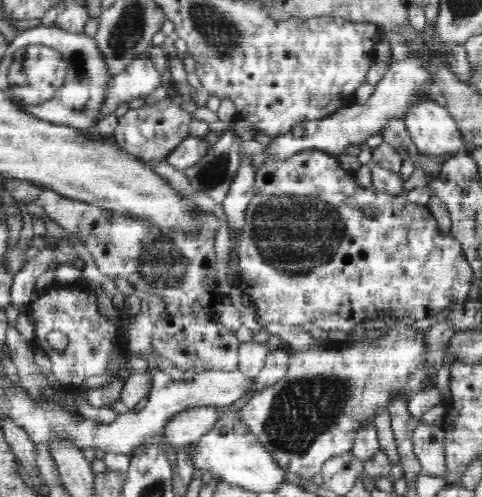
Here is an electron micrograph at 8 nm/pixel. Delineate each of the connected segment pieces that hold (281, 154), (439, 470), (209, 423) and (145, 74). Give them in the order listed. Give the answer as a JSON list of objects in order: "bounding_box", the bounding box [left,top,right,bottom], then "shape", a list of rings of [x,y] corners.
[{"bounding_box":[253,56,437,170],"shape":[[[409,56],[403,60],[392,60],[388,65],[384,76],[375,84],[374,94],[366,100],[364,106],[355,103],[320,120],[301,122],[297,129],[273,137],[274,141],[264,150],[262,160],[254,161],[253,167],[257,170],[268,157],[276,156],[277,160],[286,160],[287,157],[304,152],[308,148],[321,149],[330,155],[343,154],[350,144],[360,146],[361,143],[366,143],[372,134],[382,133],[388,120],[404,120],[406,108],[420,93],[424,93],[426,97],[432,97],[432,94],[437,93],[436,84],[430,78],[430,71],[422,66],[422,59]]]},{"bounding_box":[412,421,446,477],"shape":[[[422,421],[416,426],[412,434],[412,445],[422,472],[443,477],[446,470],[444,434],[440,426],[429,426]]]},{"bounding_box":[162,406,220,450],"shape":[[[200,406],[174,415],[172,420],[165,424],[166,428],[162,433],[168,444],[178,450],[200,441],[220,420],[216,415],[217,407]]]},{"bounding_box":[97,56,167,122],"shape":[[[140,56],[108,81],[106,98],[97,114],[97,122],[112,114],[118,106],[138,98],[147,98],[156,88],[167,85],[166,76],[156,71],[150,58]]]}]

